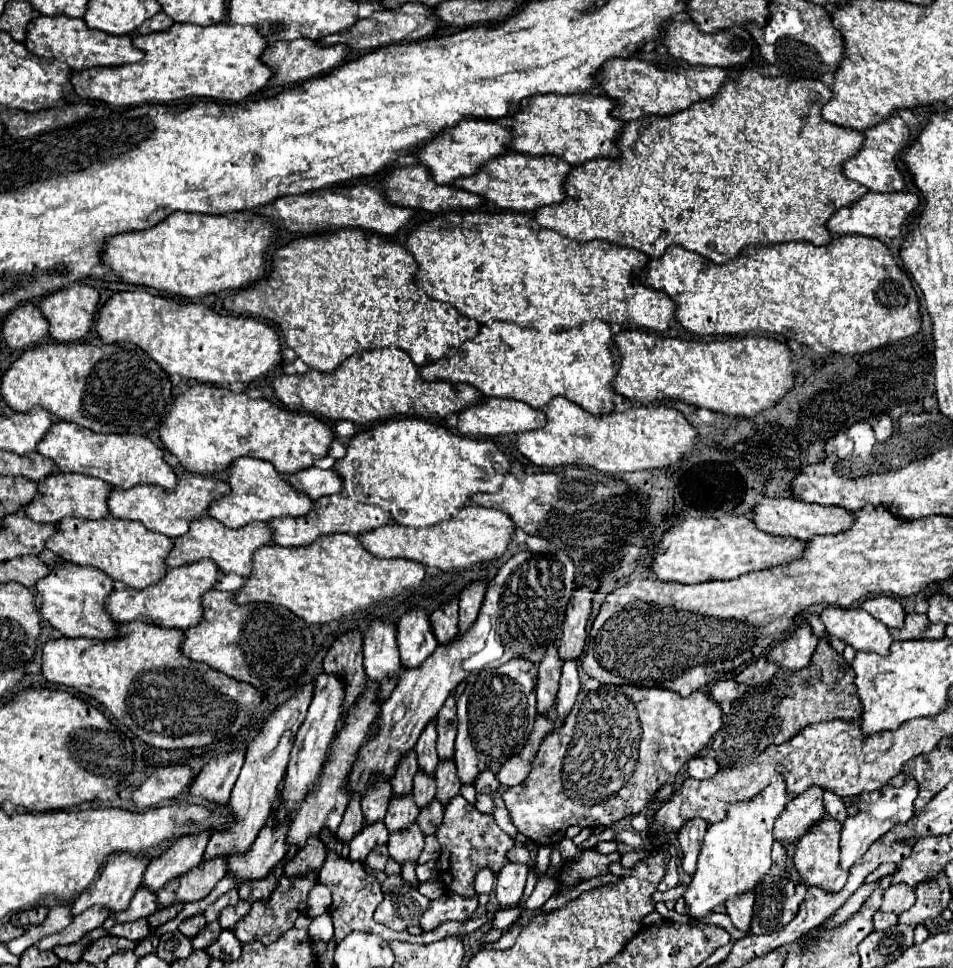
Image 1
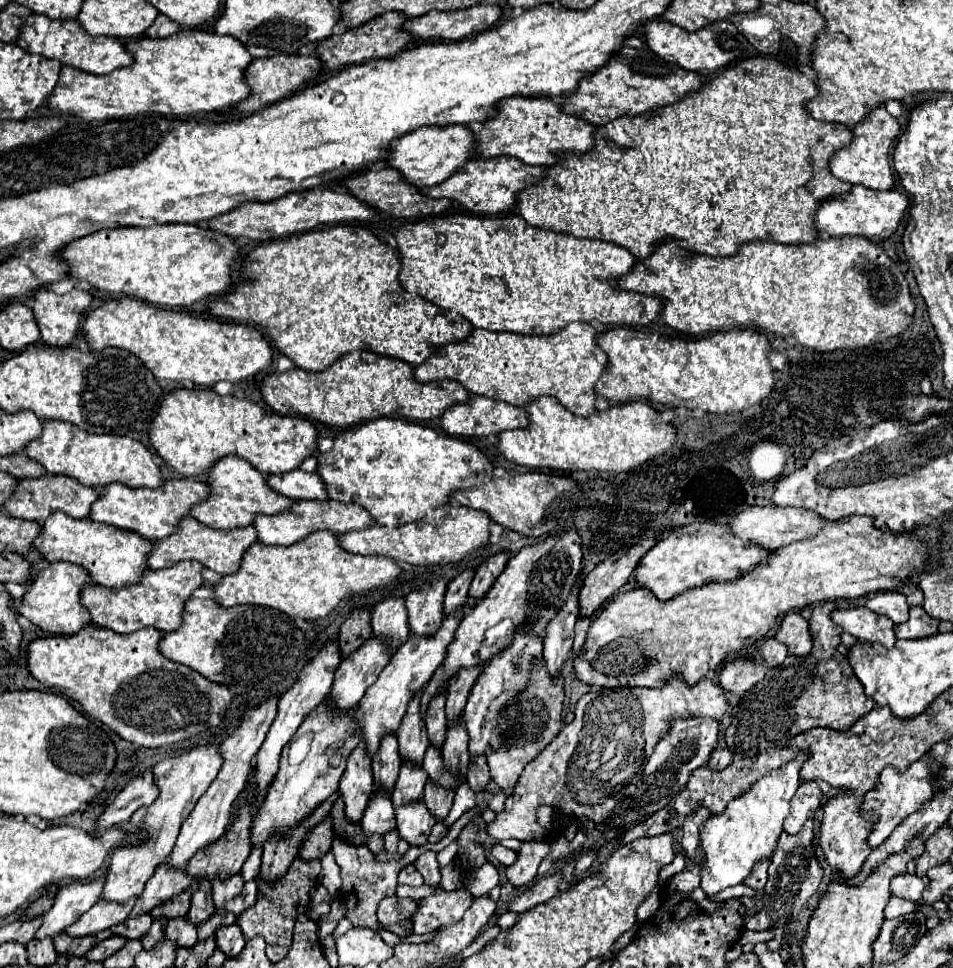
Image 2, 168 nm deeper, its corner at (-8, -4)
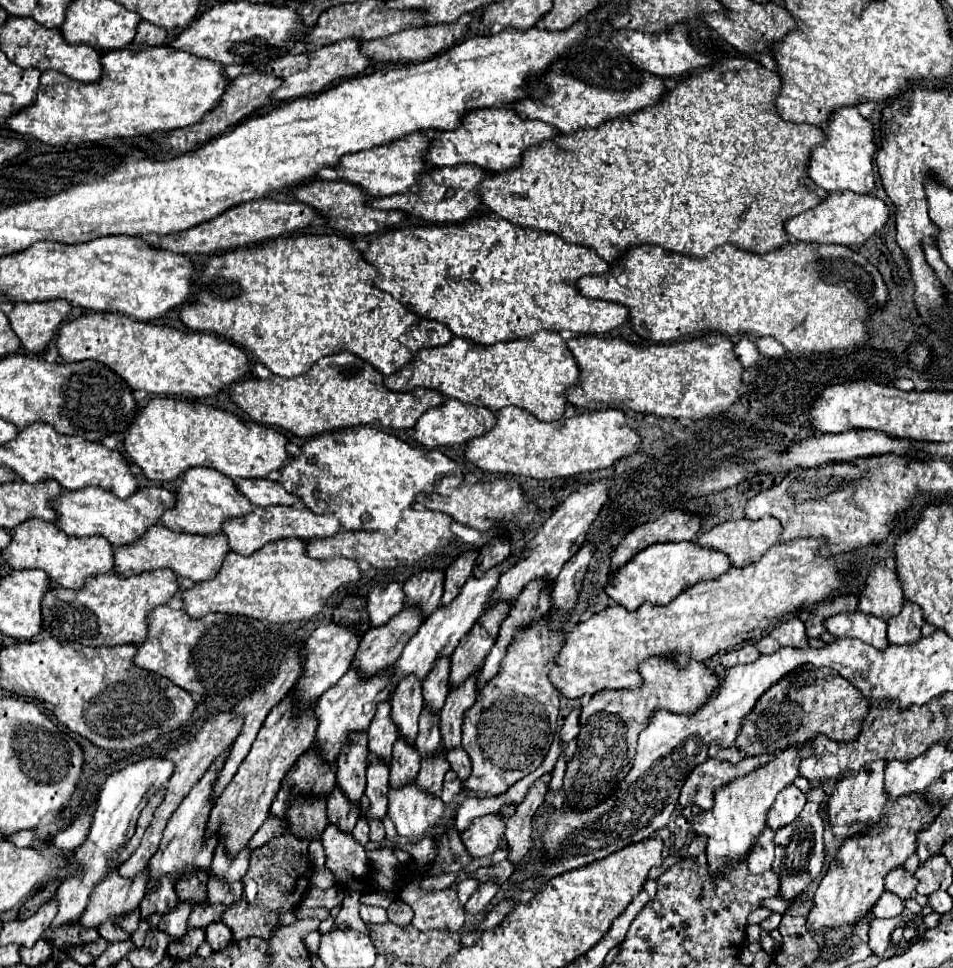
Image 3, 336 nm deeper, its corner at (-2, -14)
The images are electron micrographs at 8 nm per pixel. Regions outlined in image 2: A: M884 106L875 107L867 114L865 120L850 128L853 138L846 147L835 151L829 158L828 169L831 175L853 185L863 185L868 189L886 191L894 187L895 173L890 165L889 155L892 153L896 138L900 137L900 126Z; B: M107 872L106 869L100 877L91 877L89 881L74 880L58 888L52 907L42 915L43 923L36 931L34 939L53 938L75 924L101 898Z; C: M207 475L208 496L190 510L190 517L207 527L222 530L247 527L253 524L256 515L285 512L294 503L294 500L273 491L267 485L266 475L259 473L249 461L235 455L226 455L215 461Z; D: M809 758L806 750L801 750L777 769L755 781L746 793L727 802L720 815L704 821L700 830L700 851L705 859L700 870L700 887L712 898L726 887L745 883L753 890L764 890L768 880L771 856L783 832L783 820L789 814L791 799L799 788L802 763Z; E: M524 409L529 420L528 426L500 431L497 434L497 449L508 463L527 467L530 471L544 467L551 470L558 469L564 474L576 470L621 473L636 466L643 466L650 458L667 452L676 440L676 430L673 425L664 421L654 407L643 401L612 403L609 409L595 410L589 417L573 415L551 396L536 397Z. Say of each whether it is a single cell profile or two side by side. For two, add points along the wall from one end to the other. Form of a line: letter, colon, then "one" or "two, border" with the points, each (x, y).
A: one
B: one
C: one
D: two, border (770, 858), (761, 858), (752, 867), (744, 882)
E: one

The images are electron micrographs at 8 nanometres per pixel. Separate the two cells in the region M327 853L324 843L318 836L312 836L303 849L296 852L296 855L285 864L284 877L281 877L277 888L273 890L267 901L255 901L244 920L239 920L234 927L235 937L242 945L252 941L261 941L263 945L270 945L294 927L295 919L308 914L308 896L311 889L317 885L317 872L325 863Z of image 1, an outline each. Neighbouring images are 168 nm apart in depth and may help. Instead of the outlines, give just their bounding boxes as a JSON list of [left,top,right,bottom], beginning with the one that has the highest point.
[[284,836,328,878],[234,872,317,945]]

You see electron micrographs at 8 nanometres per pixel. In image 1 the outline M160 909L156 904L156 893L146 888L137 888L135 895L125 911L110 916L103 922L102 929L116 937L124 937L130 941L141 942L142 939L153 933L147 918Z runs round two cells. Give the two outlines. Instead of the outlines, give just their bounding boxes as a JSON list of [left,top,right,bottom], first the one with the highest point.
[[102,888,160,932],[108,918,152,942]]

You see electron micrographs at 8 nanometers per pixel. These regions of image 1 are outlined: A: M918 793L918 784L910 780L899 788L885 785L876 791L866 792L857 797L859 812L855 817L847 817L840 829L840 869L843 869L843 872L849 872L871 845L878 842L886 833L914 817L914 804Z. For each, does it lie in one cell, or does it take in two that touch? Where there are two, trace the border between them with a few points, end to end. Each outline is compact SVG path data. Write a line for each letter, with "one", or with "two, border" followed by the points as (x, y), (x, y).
A: one

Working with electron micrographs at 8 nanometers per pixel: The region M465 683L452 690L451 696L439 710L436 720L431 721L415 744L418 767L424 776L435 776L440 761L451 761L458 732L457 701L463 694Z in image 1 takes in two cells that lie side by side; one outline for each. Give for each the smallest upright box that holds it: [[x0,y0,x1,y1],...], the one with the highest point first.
[[436,683,465,761],[414,720,440,776]]

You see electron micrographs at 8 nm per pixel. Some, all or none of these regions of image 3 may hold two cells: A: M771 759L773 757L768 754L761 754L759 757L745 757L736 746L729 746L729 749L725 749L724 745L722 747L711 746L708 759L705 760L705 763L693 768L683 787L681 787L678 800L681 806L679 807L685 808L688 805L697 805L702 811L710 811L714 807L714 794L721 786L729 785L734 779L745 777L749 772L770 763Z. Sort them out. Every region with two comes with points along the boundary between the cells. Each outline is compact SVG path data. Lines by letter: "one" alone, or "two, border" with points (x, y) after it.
A: two, border (744, 756), (736, 763), (716, 757), (709, 757)

